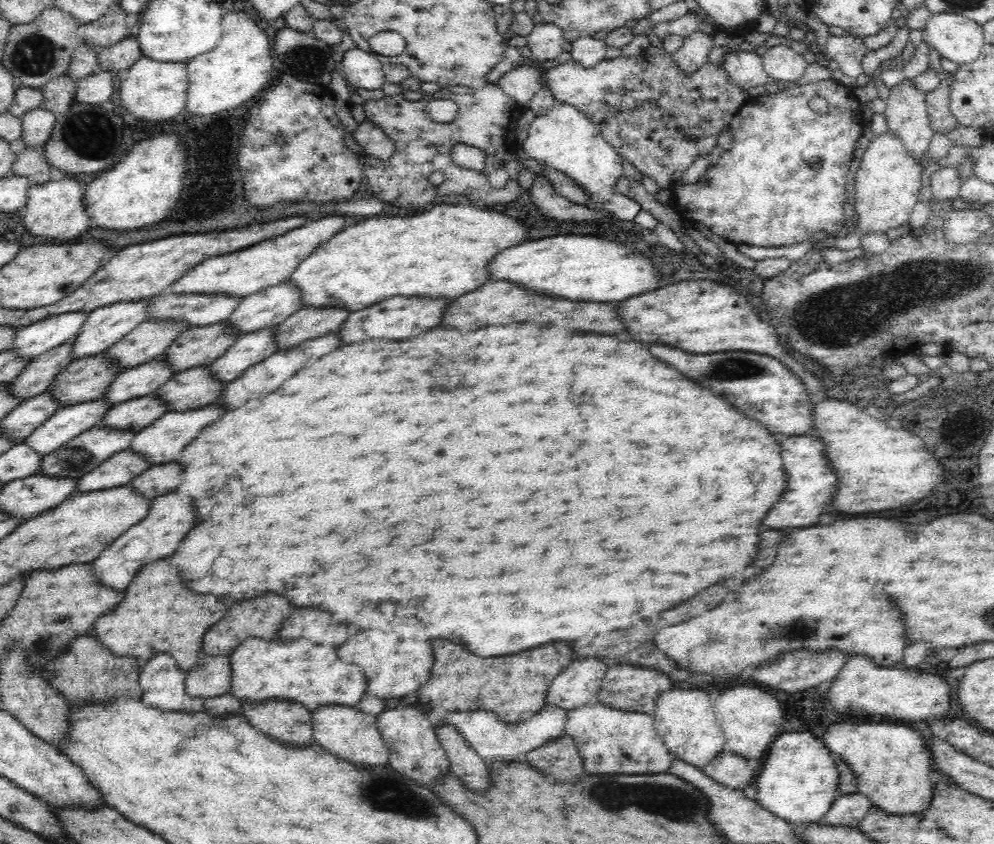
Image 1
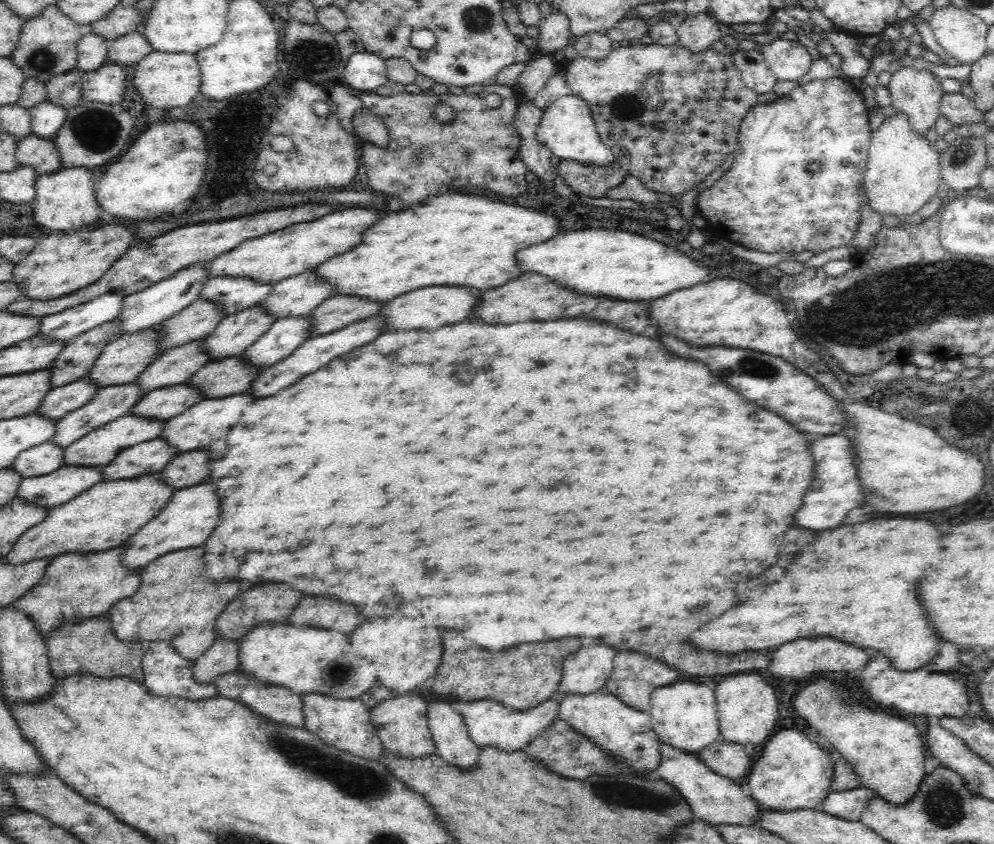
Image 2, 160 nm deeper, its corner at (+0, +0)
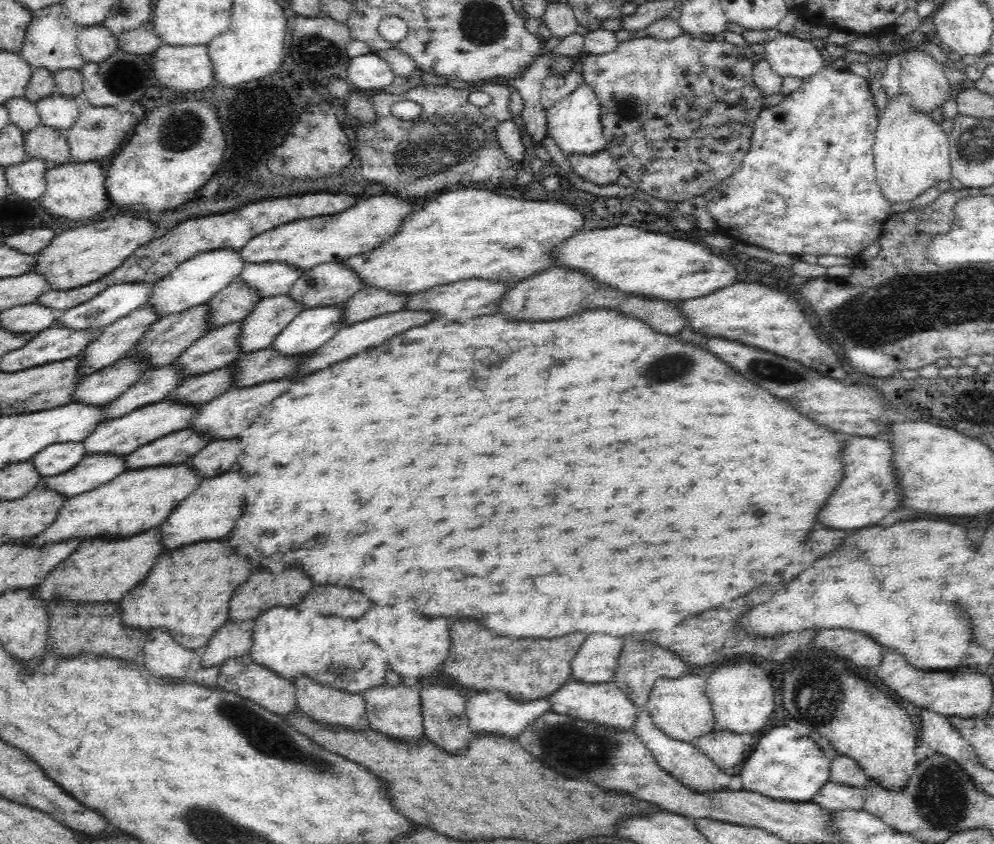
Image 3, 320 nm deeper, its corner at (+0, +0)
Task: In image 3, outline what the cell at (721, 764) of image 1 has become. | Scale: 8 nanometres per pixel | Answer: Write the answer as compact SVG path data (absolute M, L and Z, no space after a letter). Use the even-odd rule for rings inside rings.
M710 730L693 742L710 760L721 769L730 772L742 764L746 756L746 744L740 734L731 730Z

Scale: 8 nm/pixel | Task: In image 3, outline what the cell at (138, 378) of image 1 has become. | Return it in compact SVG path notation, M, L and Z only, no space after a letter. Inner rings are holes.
M242 321L218 326L182 352L173 365L190 377L223 369L243 355L241 332Z

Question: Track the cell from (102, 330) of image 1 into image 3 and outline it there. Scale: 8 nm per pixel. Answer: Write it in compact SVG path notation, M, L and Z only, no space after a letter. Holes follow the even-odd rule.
M216 248L216 250L206 250L196 254L157 281L148 303L164 317L182 312L191 306L200 306L216 296L217 292L238 280L245 264L241 249L238 248Z

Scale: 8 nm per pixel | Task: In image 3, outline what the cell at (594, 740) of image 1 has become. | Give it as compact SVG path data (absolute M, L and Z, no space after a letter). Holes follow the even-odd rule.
M570 680L565 686L550 694L546 699L549 702L549 710L556 714L567 714L580 720L592 720L598 724L609 726L609 728L631 730L632 722L636 718L637 706L612 680L599 684Z

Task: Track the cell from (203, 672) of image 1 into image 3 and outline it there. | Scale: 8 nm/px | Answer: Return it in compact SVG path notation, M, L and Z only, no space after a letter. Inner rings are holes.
M228 620L207 641L200 655L202 667L219 666L226 658L249 654L253 645L254 620Z

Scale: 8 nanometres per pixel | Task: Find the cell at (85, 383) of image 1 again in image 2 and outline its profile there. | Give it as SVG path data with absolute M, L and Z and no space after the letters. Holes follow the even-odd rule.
M161 323L150 326L144 330L138 330L134 334L125 334L124 336L111 342L103 350L103 353L96 361L94 368L87 373L87 376L99 384L99 386L114 386L116 384L130 384L151 365L163 352L159 350L159 340L161 339Z

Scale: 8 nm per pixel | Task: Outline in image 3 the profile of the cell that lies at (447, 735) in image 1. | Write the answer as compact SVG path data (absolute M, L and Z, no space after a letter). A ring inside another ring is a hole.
M428 683L427 685L418 685L418 694L420 695L420 706L422 707L423 732L442 750L450 754L460 754L468 748L468 742L474 738L474 733L469 729L467 712L465 709L466 696L460 693L458 688L445 687Z

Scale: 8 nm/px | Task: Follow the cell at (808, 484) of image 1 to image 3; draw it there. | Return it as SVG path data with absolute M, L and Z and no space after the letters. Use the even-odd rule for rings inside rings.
M859 436L844 443L846 448L850 448L844 454L852 462L848 476L844 476L838 490L834 490L832 498L828 498L818 520L828 528L838 528L838 530L878 526L882 518L886 518L890 512L900 508L898 504L900 494L898 494L898 484L896 484L894 466L892 466L893 444L885 436Z

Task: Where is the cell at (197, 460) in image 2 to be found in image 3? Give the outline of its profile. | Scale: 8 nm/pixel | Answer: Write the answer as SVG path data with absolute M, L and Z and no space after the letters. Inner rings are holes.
M232 438L232 440L220 439L218 442L208 443L186 464L192 466L198 474L206 476L206 478L218 476L218 474L228 472L232 468L240 450L242 450L242 446L240 446L238 438Z

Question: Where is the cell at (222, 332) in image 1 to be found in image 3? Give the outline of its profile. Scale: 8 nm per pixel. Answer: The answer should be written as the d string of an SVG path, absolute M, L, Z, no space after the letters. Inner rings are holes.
M287 294L263 298L242 321L241 352L247 354L272 346L276 335L304 309Z

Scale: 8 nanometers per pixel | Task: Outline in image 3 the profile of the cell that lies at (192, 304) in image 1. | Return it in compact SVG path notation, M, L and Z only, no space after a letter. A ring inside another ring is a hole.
M286 262L246 263L238 279L248 282L262 298L288 294L303 273Z

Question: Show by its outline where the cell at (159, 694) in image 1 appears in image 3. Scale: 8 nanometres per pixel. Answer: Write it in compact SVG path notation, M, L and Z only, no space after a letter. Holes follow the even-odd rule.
M167 630L147 631L144 654L145 667L156 677L174 681L188 678L204 687L217 684L219 666L202 667L200 651L182 646Z

